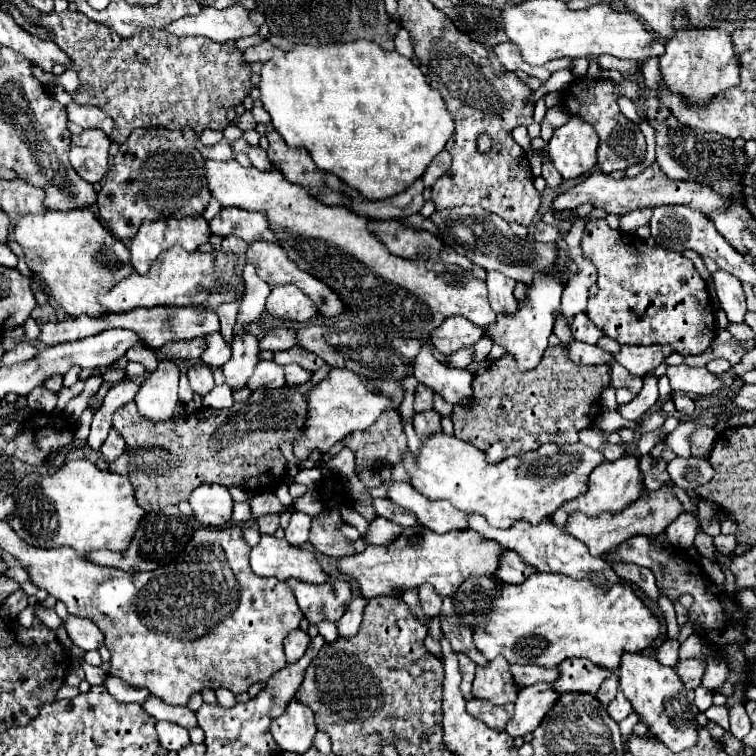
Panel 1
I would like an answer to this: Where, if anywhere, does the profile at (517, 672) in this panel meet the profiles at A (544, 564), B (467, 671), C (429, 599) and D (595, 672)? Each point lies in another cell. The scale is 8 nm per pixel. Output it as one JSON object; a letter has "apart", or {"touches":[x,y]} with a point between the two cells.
{"A":"apart","B":"apart","C":"apart","D":{"touches":[557,677]}}

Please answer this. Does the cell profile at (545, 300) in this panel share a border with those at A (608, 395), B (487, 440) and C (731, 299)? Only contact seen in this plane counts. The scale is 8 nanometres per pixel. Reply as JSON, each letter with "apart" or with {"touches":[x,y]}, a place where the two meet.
{"A":"apart","B":{"touches":[530,368]},"C":"apart"}

